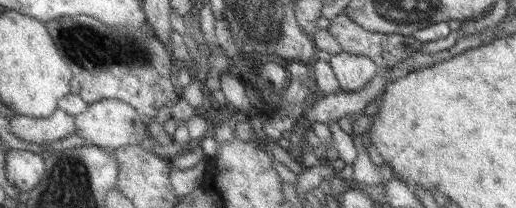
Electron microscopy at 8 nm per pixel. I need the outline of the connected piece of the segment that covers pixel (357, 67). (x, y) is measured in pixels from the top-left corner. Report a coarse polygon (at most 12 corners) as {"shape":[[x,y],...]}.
{"shape":[[340,51],[328,62],[340,91],[360,90],[377,72],[366,56]]}

